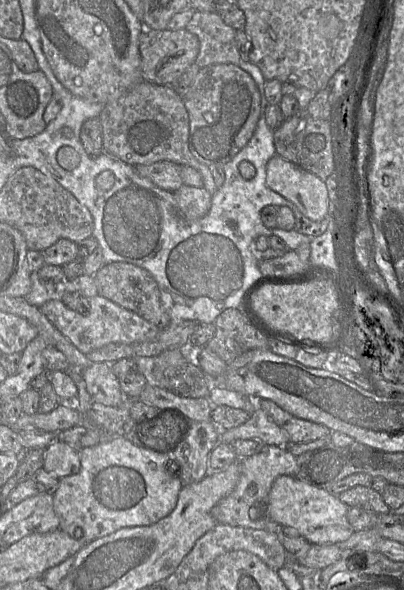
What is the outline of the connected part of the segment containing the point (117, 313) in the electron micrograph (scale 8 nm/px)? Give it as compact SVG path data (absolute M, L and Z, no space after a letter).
M99 294L89 298L87 315L69 309L60 298L45 302L39 310L80 352L87 354L111 343L131 344L154 339L161 331L133 311L127 310Z

